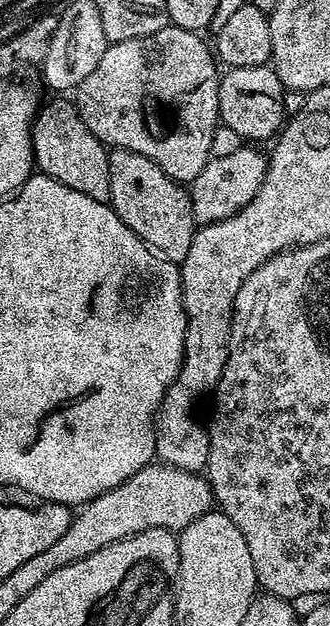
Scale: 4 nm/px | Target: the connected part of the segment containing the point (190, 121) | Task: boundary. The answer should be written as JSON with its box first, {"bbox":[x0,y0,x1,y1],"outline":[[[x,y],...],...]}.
{"bbox":[74,23,222,183],"outline":[[[169,23],[154,34],[109,44],[98,67],[74,90],[78,115],[99,141],[112,149],[129,149],[146,155],[146,159],[158,163],[170,179],[181,183],[192,182],[198,171],[206,167],[212,156],[214,131],[220,121],[218,91],[222,73],[216,70],[218,61],[209,42],[207,45],[200,37],[203,36],[199,32]]]}

